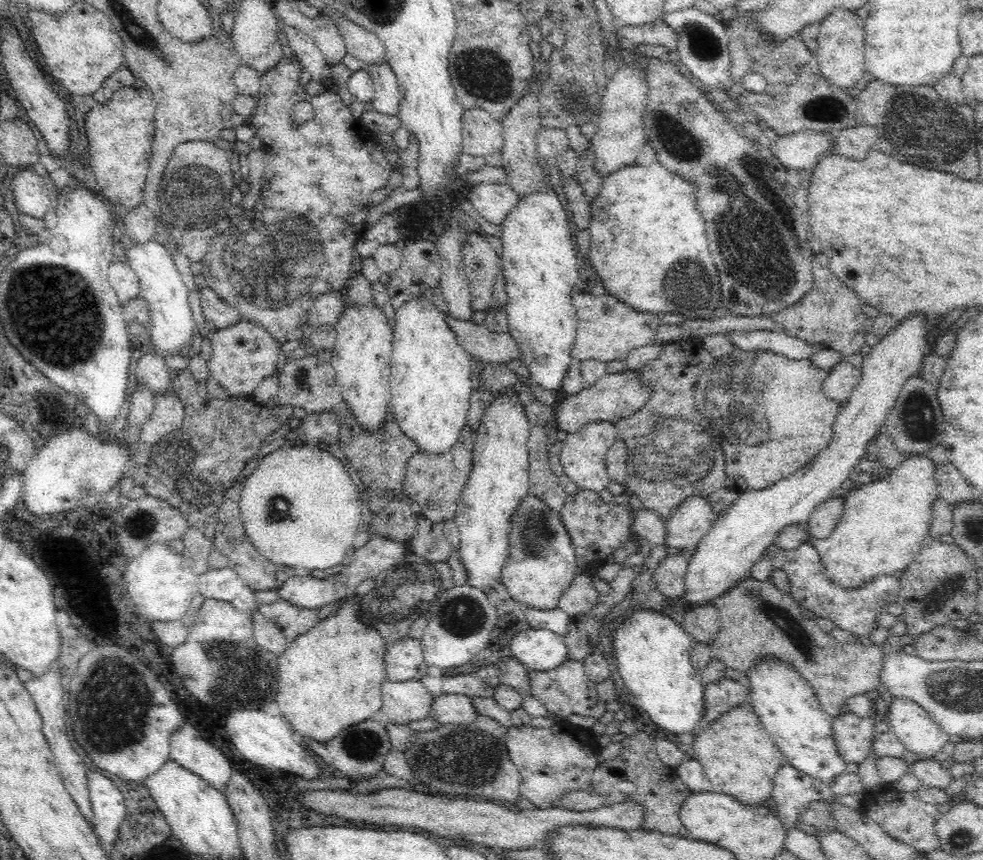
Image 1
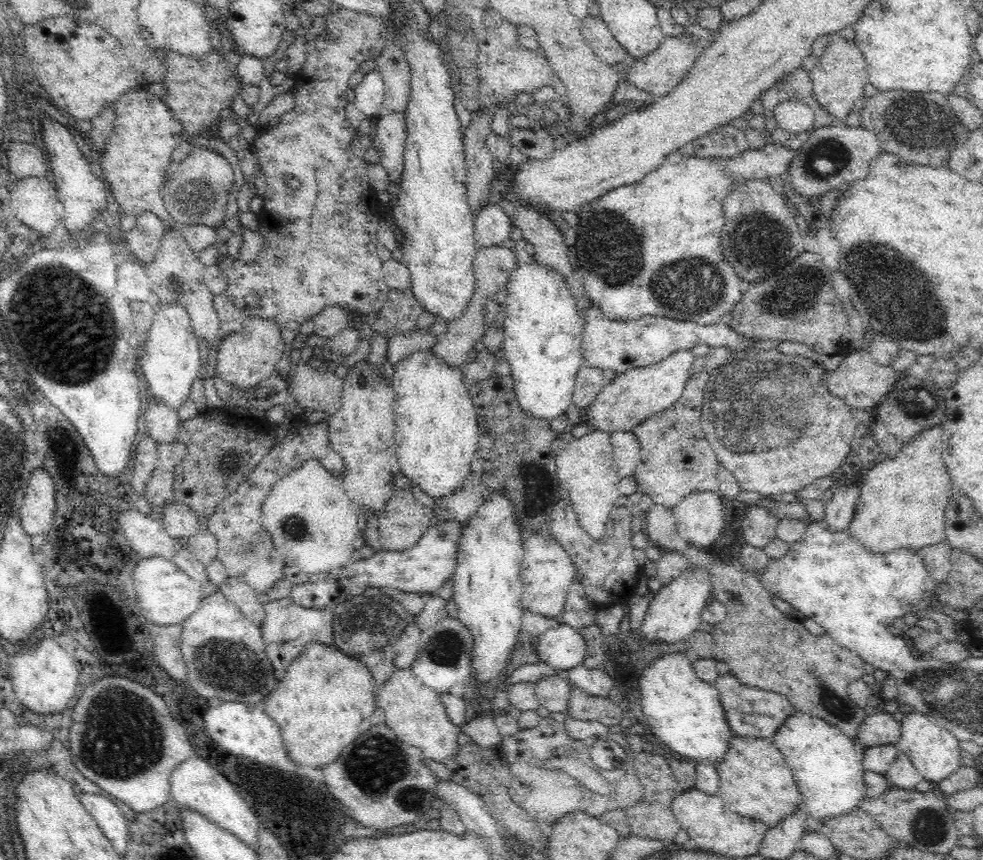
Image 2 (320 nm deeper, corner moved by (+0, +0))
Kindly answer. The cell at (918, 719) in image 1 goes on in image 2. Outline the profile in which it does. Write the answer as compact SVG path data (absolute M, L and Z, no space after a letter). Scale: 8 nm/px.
M912 712L901 721L900 740L895 744L899 752L910 757L912 764L924 780L933 785L956 772L962 765L958 739L949 730L938 726L928 715Z

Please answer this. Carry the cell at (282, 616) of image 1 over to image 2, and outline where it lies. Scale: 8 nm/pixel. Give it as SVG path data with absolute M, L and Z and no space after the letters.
M290 597L280 600L270 600L263 604L265 610L264 620L260 622L262 633L262 642L276 678L282 680L286 674L286 668L302 652L302 649L308 643L320 643L324 645L333 644L333 609L332 607L324 608L304 608L294 603Z

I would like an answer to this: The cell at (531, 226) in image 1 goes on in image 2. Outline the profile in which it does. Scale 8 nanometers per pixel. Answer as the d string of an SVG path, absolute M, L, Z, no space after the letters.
M524 239L517 240L512 249L517 263L503 293L507 303L507 313L503 324L503 349L511 368L510 376L514 380L514 393L519 408L528 417L550 424L554 418L566 414L569 406L573 404L576 378L578 371L584 365L581 340L585 322L576 311L576 303L562 273L548 269L546 265L540 265L534 259L536 256L534 256L532 245Z

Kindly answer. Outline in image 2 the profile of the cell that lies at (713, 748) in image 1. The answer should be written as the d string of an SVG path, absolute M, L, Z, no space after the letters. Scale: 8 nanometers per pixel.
M734 735L730 739L724 760L715 767L720 781L718 795L724 804L732 812L760 821L768 828L775 827L786 817L794 814L802 804L802 795L796 786L793 772L771 738Z

